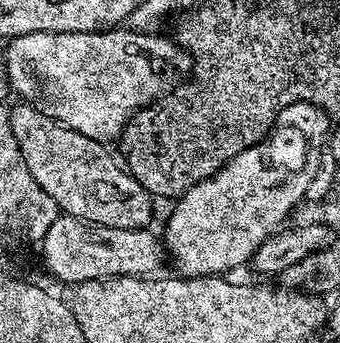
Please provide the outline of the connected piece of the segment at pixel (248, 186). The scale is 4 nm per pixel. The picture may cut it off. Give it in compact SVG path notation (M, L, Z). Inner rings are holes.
M252 146L239 152L212 177L196 184L179 198L173 209L166 231L162 233L165 250L172 255L175 272L181 277L214 277L227 274L227 269L247 266L253 254L266 238L284 224L284 219L295 212L306 196L311 174L309 172L283 172L271 165L261 146Z

